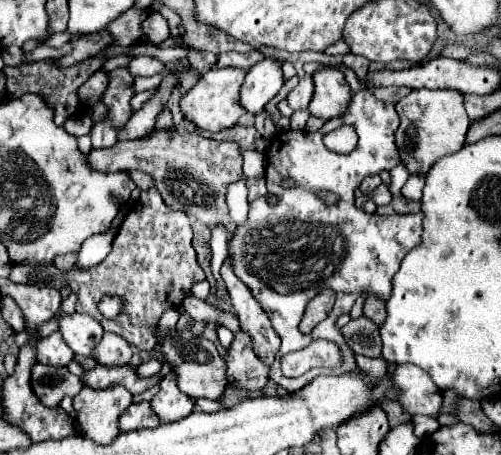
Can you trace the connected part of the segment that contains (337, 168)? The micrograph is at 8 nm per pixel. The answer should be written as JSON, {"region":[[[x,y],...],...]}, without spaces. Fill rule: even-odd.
{"region":[[[361,89],[359,93],[353,93],[349,111],[345,115],[327,121],[315,133],[277,133],[271,139],[271,151],[265,151],[267,193],[275,195],[277,203],[269,205],[267,197],[255,199],[249,205],[247,221],[237,225],[235,235],[229,239],[227,251],[231,255],[235,275],[239,275],[239,279],[251,289],[263,311],[267,311],[273,329],[281,337],[281,349],[269,371],[269,379],[287,391],[305,387],[317,375],[343,375],[357,367],[353,351],[343,339],[340,328],[335,327],[335,319],[349,313],[361,293],[387,301],[391,297],[391,279],[397,273],[403,257],[421,243],[423,213],[367,215],[355,206],[354,191],[367,176],[381,171],[390,172],[399,163],[399,151],[395,147],[397,129],[399,115],[395,105],[377,101],[369,89]],[[341,125],[353,125],[359,135],[357,147],[347,155],[329,151],[323,145],[323,137]],[[285,177],[291,177],[297,187],[283,189],[279,183]],[[319,189],[337,193],[339,201],[335,205],[325,205],[317,197]],[[323,289],[335,291],[335,305],[327,319],[321,321],[311,335],[303,335],[297,325],[305,313],[307,303]],[[315,339],[327,339],[338,345],[341,365],[333,369],[311,369],[297,379],[285,377],[281,373],[281,357],[291,351],[305,349]]]}

